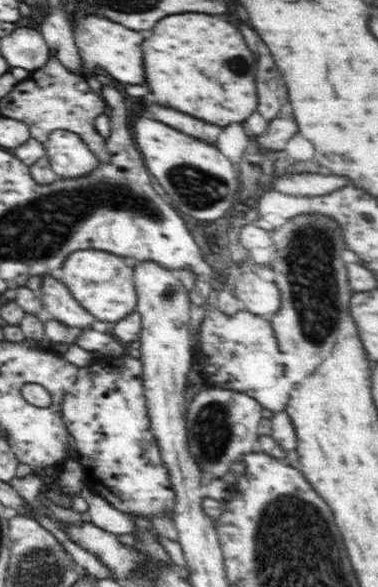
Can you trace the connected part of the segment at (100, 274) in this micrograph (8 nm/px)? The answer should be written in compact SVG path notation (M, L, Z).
M95 249L77 251L63 260L61 275L60 280L67 286L79 306L98 321L117 323L133 313L137 307L134 269L125 263L125 258Z

